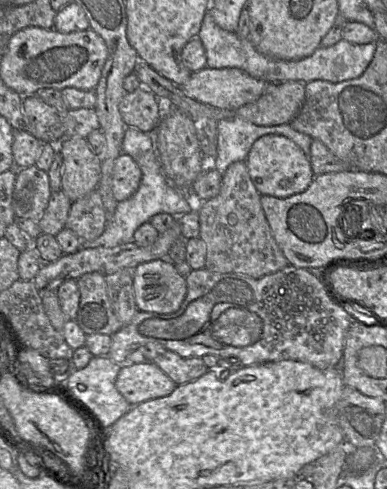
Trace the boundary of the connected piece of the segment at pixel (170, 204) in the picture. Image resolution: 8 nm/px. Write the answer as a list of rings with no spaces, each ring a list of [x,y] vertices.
[[[126,127],[122,152],[130,155],[139,165],[142,172],[140,186],[132,197],[118,202],[114,215],[107,222],[104,232],[95,240],[81,241],[81,248],[115,247],[133,242],[135,231],[142,224],[150,222],[156,214],[167,213],[177,218],[195,209],[195,202],[188,196],[188,192],[176,188],[163,173],[153,134]]]

